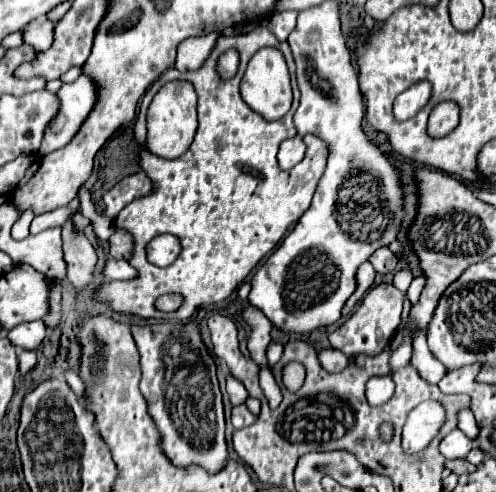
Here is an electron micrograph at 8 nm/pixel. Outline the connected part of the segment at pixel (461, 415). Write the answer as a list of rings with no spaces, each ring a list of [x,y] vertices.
[[[462,409],[458,411],[458,427],[464,431],[464,434],[470,439],[476,439],[478,437],[478,427],[476,427],[476,420],[473,413],[470,413],[468,409]]]

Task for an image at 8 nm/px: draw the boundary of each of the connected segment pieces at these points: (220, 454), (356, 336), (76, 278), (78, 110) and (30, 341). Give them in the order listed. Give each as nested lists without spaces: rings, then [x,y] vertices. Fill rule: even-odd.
[[[196,321],[132,327],[140,353],[140,393],[148,403],[148,415],[156,423],[162,453],[176,467],[200,465],[208,473],[224,469],[228,447],[224,439],[224,409],[216,379],[216,365],[200,339]]]
[[[380,283],[374,289],[370,289],[362,303],[358,305],[358,309],[336,329],[330,333],[330,345],[334,349],[340,349],[346,357],[358,357],[368,355],[368,357],[376,357],[380,355],[390,341],[396,335],[396,329],[400,325],[400,315],[402,315],[402,291],[398,291],[392,283]]]
[[[72,219],[62,225],[62,241],[64,241],[64,261],[68,265],[66,279],[74,285],[76,291],[84,291],[88,281],[92,279],[92,271],[96,265],[96,253],[84,233],[74,229]]]
[[[80,75],[74,83],[62,85],[56,95],[60,95],[60,111],[44,133],[44,143],[40,145],[38,155],[48,155],[64,147],[76,135],[96,101],[96,87],[90,77]]]
[[[42,321],[20,323],[12,331],[8,331],[8,339],[14,343],[14,347],[20,347],[26,351],[36,351],[44,335],[46,335],[46,325]]]

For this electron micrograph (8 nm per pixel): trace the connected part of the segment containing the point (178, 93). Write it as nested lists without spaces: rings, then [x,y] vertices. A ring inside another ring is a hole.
[[[168,81],[152,99],[150,107],[148,107],[148,115],[146,115],[146,127],[149,134],[149,139],[146,141],[147,149],[150,149],[154,155],[158,157],[166,157],[166,159],[172,159],[172,157],[180,157],[192,143],[194,139],[194,133],[196,133],[196,127],[198,127],[198,121],[196,121],[196,91],[192,87],[192,83],[188,81]]]

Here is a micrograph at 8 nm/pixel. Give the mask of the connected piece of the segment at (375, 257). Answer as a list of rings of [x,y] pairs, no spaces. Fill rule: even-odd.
[[[382,247],[382,249],[374,251],[368,261],[372,263],[372,267],[374,267],[376,271],[380,271],[380,273],[390,273],[390,271],[396,269],[396,261],[398,261],[398,259],[396,259],[396,255],[394,255],[390,249]]]

